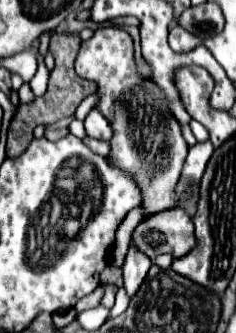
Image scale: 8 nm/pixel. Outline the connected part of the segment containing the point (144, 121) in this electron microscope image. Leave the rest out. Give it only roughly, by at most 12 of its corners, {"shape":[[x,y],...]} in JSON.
{"shape":[[98,28],[74,68],[114,128],[106,160],[144,218],[178,208],[188,144],[138,74],[130,34]]}

